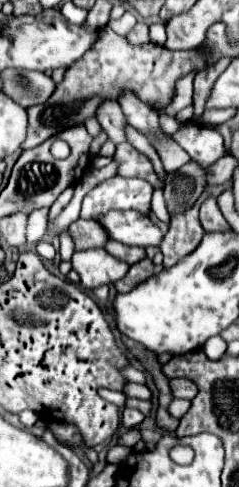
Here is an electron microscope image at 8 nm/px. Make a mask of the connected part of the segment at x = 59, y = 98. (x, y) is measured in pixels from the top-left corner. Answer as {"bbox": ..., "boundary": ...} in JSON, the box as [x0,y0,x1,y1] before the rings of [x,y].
{"bbox":[21,27,205,149],"boundary":[[[109,27],[99,31],[99,39],[93,49],[89,49],[77,63],[73,63],[65,71],[63,83],[57,85],[55,93],[41,105],[27,109],[29,127],[27,139],[21,143],[21,149],[33,149],[41,145],[45,139],[63,131],[65,127],[73,127],[85,123],[87,117],[93,117],[99,103],[103,99],[117,99],[117,95],[127,89],[137,93],[149,107],[163,109],[175,91],[175,81],[187,75],[193,69],[205,69],[205,57],[199,49],[193,51],[169,51],[165,47],[145,43],[131,45],[125,37],[113,33]]]}

